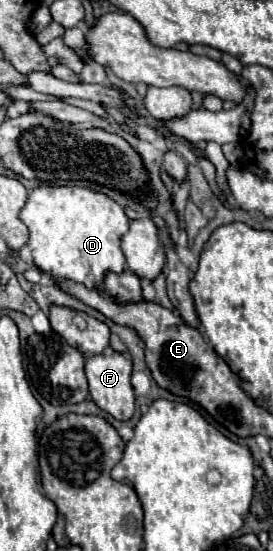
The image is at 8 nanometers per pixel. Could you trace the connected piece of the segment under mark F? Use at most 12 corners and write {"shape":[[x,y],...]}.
{"shape":[[85,362],[91,400],[115,420],[135,412],[131,362]]}

